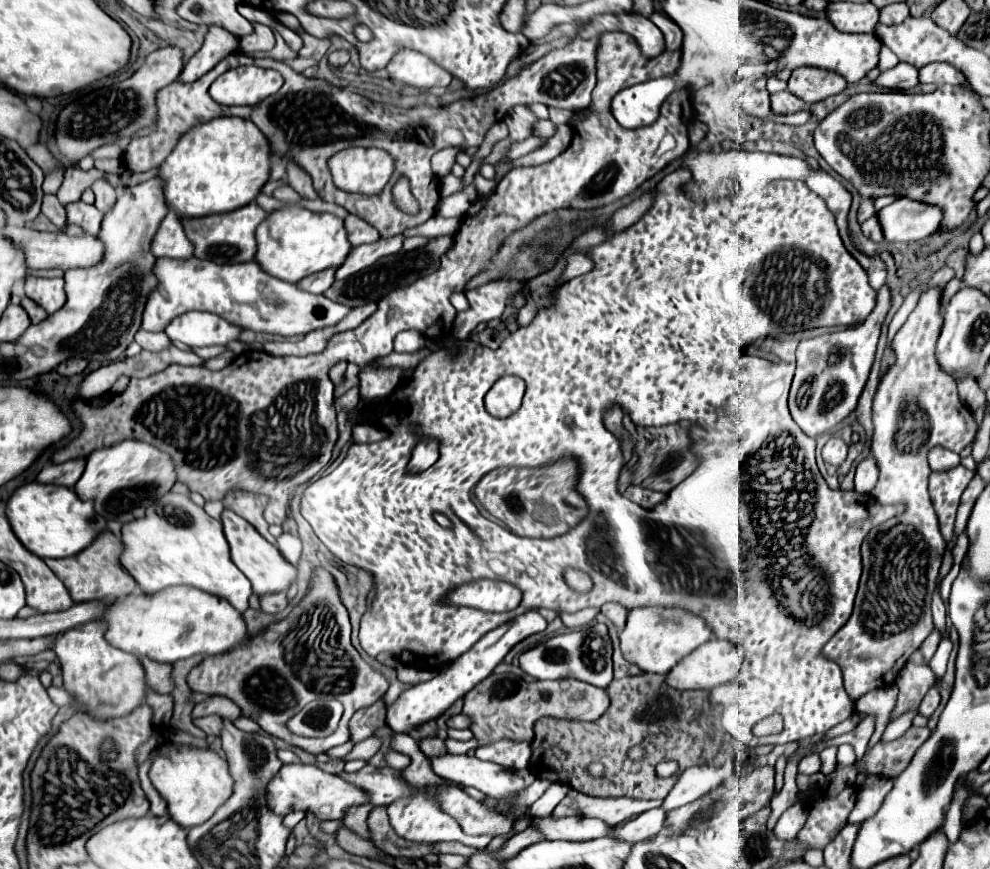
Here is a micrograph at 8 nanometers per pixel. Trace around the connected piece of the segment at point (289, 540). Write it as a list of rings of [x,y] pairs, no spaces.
[[[284,533],[282,537],[278,537],[278,551],[282,553],[282,557],[296,565],[298,563],[298,557],[300,557],[300,549],[302,549],[302,543],[298,537],[290,535],[290,533]]]

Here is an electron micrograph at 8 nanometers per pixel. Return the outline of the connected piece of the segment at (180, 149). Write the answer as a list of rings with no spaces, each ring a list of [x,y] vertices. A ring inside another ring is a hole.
[[[220,117],[190,129],[176,145],[168,161],[160,165],[164,195],[170,209],[180,217],[228,213],[248,205],[270,177],[268,139],[246,119]]]

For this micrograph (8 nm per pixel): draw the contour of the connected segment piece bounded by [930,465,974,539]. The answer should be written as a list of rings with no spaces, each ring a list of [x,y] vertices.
[[[958,465],[946,473],[930,475],[930,497],[940,521],[940,533],[946,539],[952,537],[960,495],[964,493],[972,477],[974,477],[974,471],[968,471],[964,465]]]

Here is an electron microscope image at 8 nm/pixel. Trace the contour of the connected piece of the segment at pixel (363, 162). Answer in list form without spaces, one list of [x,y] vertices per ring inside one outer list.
[[[364,147],[340,151],[328,165],[340,189],[366,195],[380,193],[394,171],[394,161],[386,151]]]

